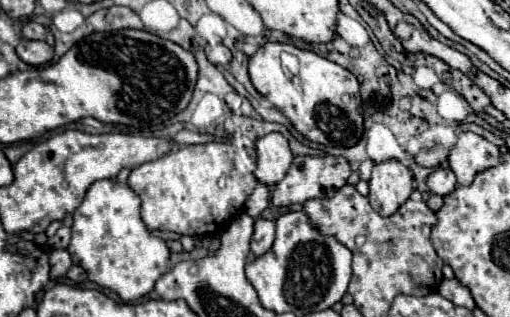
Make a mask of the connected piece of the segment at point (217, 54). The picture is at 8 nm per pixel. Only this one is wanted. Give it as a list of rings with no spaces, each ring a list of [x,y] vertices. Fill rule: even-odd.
[[[215,45],[215,47],[205,47],[205,55],[207,55],[207,59],[213,63],[213,65],[217,65],[217,67],[221,67],[221,65],[227,65],[229,61],[231,61],[231,51],[225,47],[225,45]]]

